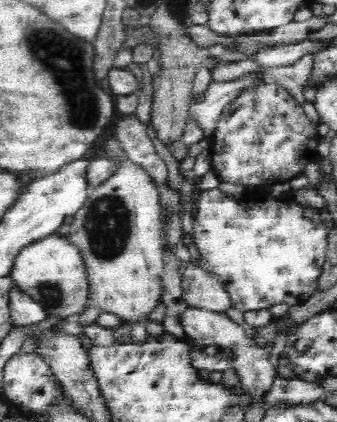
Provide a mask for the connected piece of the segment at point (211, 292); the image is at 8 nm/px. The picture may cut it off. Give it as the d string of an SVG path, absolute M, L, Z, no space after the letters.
M195 259L183 265L181 279L182 299L189 308L223 313L232 307L231 297L221 281L213 273L202 269Z

